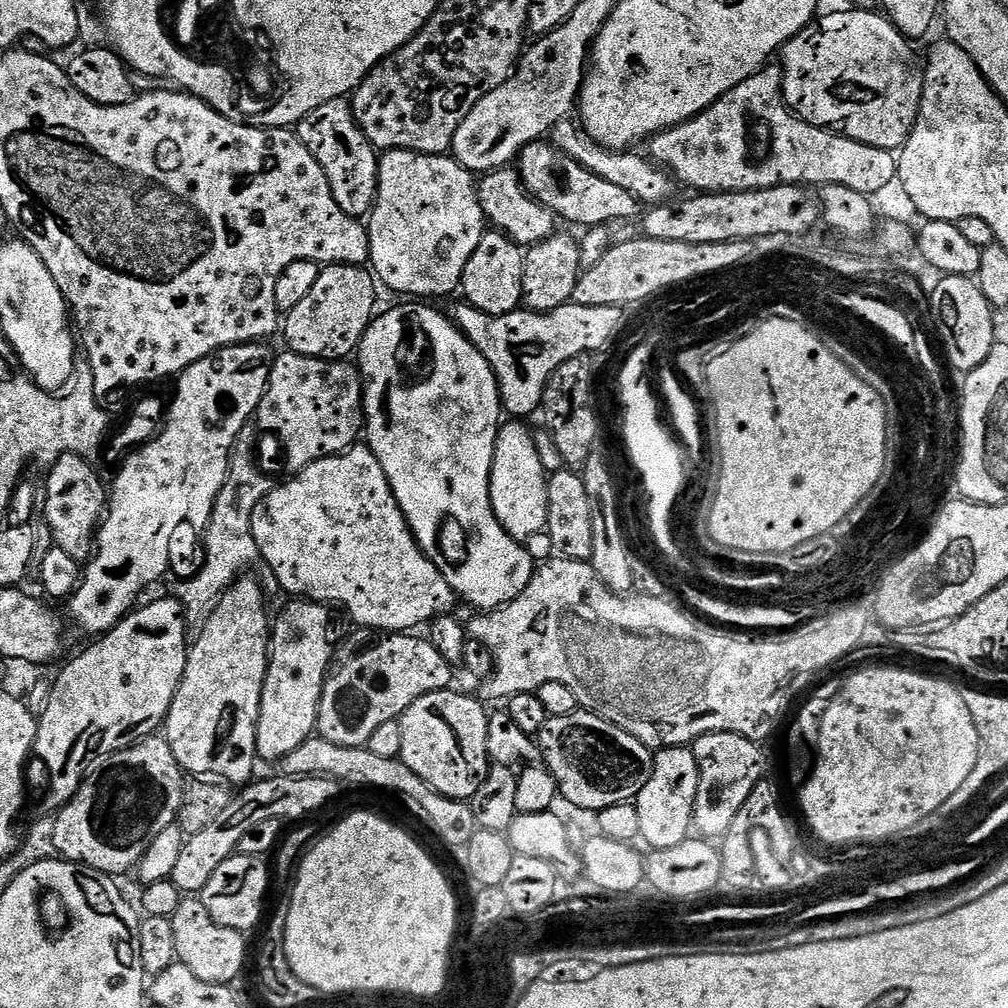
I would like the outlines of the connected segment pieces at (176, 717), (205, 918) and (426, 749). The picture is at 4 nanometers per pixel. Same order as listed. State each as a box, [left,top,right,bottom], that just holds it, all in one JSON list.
[[162,574,270,786],[171,898,248,984],[399,691,490,802]]

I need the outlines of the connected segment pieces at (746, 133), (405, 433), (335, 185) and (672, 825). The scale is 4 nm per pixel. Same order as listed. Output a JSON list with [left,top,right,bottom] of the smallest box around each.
[[650,66,898,198],[358,302,534,610],[294,98,380,217],[634,747,700,849]]

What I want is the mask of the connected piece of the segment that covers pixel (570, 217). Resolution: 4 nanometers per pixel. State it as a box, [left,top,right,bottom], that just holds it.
[516,140,641,228]

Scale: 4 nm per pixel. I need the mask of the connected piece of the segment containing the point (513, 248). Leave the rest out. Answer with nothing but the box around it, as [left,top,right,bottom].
[460,231,525,316]

